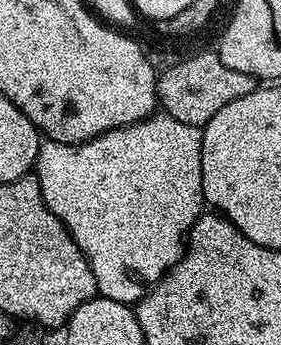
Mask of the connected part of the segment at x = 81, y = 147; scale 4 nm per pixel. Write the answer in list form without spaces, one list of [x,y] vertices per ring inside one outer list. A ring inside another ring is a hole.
[[[155,112],[142,122],[109,130],[100,136],[96,136],[91,142],[81,142],[78,146],[69,146],[63,142],[43,141],[38,147],[38,158],[34,162],[33,173],[40,184],[44,204],[48,204],[50,211],[64,223],[66,231],[72,236],[72,240],[82,249],[82,253],[85,254],[88,264],[92,268],[97,293],[108,300],[120,300],[127,304],[137,304],[145,296],[146,291],[157,282],[161,282],[162,275],[182,259],[188,245],[190,230],[197,218],[201,218],[204,213],[202,131],[192,124],[180,124],[180,120],[168,116],[165,112]]]

